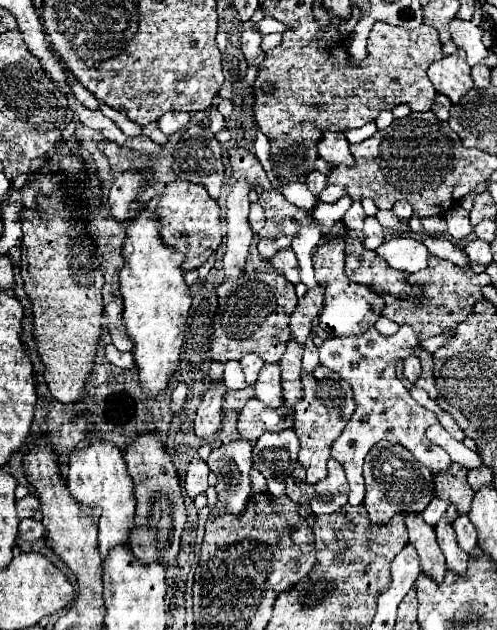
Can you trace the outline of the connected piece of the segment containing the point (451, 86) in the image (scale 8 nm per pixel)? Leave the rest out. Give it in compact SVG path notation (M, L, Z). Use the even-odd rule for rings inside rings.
M457 50L455 54L445 56L439 62L433 62L427 74L435 90L445 94L453 104L459 104L459 100L473 88L471 68L465 62L463 50Z

